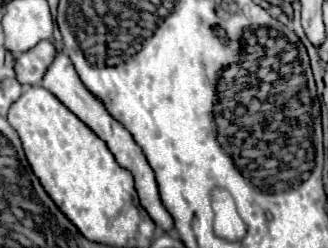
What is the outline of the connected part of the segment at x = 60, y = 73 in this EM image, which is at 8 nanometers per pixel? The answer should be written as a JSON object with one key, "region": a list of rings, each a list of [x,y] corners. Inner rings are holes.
{"region":[[[58,51],[58,53],[54,55],[54,61],[50,63],[48,71],[46,71],[44,77],[42,77],[42,87],[46,87],[50,93],[54,93],[78,119],[82,119],[82,121],[108,145],[108,149],[114,153],[116,161],[118,161],[122,167],[126,167],[126,169],[134,175],[140,203],[144,205],[144,209],[148,211],[148,215],[150,215],[150,217],[156,221],[156,225],[162,227],[164,231],[172,229],[172,227],[174,227],[174,221],[172,221],[170,213],[164,209],[164,205],[162,205],[162,201],[160,201],[154,171],[152,171],[152,167],[148,165],[148,161],[146,161],[142,149],[136,145],[134,137],[106,111],[104,103],[84,87],[84,83],[80,81],[80,77],[78,77],[78,73],[76,73],[76,69],[74,69],[70,57],[68,57],[64,51]]]}

